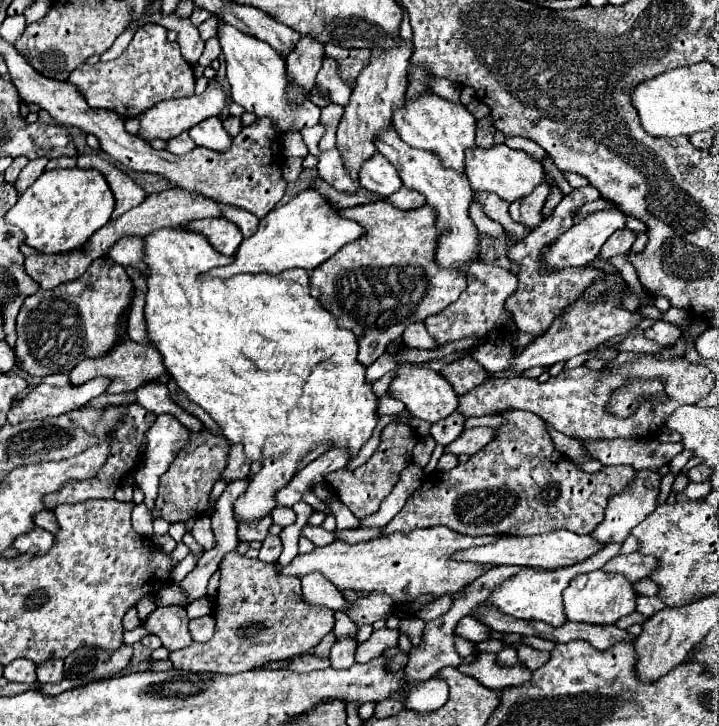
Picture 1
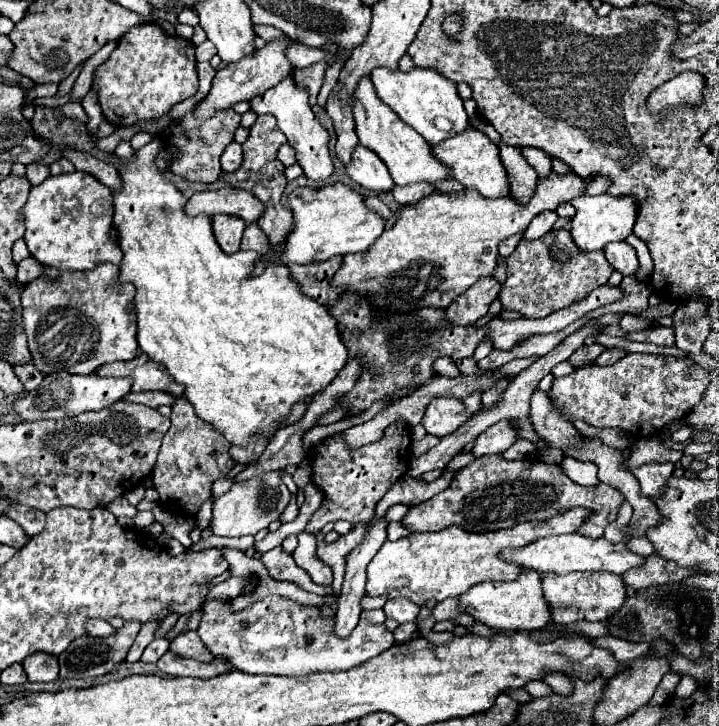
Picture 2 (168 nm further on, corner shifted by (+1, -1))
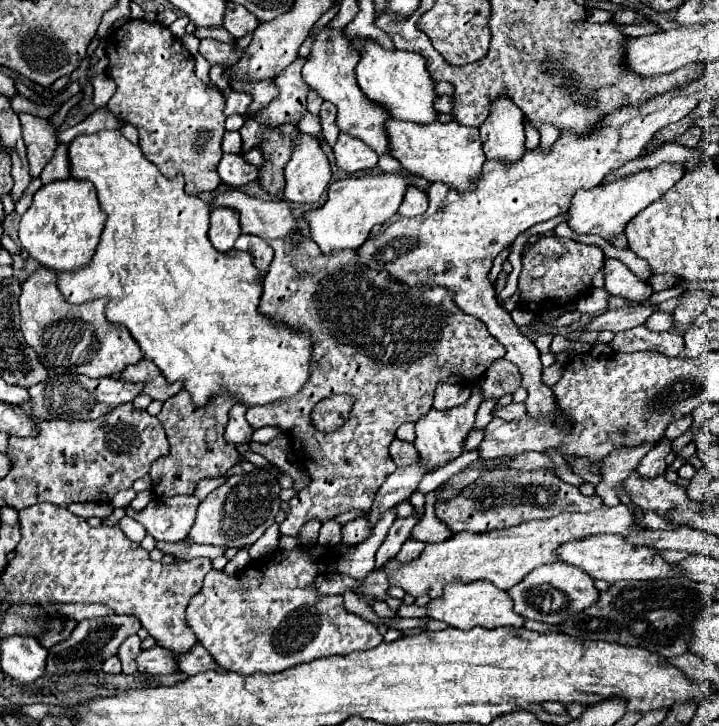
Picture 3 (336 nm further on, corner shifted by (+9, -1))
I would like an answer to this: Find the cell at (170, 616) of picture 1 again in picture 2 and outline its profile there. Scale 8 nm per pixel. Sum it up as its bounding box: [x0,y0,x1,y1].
[169,630,213,662]

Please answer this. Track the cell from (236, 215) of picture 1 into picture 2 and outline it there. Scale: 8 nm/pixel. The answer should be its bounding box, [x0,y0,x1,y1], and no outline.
[241,224,269,254]

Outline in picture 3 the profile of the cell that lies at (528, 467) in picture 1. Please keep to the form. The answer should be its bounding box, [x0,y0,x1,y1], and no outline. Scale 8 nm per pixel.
[435,472,601,532]

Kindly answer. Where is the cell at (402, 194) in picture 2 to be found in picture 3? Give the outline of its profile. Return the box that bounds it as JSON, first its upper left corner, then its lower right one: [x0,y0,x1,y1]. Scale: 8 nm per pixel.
[399,188,429,218]

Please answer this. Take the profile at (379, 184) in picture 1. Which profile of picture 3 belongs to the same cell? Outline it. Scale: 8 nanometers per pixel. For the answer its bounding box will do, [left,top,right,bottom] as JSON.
[333,132,377,172]

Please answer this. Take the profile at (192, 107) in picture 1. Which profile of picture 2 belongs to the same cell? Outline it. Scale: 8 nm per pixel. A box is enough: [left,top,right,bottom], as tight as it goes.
[193,42,293,120]

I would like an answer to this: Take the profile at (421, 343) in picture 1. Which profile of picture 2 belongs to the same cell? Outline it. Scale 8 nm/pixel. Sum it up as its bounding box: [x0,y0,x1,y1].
[433,358,459,378]

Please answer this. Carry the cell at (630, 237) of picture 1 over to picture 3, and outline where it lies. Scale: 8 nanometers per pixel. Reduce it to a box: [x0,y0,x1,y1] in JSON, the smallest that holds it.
[605,260,653,302]

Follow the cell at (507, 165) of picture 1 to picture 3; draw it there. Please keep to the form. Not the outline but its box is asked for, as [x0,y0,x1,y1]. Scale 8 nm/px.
[385,118,485,190]

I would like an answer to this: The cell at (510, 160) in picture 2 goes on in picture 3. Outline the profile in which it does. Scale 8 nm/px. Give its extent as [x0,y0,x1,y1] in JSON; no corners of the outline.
[479,96,525,160]

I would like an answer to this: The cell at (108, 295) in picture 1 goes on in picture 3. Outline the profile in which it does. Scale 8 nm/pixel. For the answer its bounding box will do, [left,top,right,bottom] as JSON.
[21,268,143,378]

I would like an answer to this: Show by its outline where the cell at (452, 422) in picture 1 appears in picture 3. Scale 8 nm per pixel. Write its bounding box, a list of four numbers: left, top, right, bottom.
[389,439,419,468]

